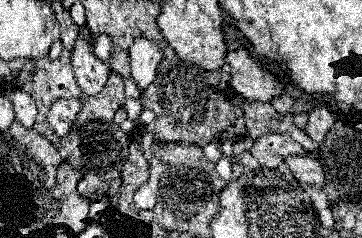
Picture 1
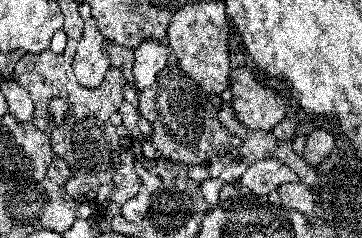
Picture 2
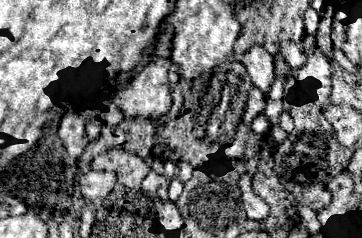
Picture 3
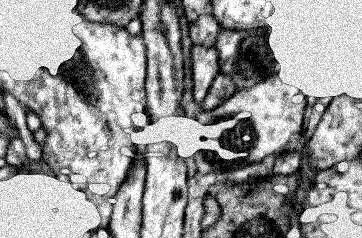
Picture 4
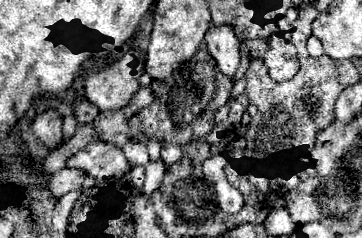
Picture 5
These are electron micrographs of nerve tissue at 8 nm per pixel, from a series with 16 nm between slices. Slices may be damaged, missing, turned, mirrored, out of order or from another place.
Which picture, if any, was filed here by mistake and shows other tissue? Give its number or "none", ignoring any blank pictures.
4

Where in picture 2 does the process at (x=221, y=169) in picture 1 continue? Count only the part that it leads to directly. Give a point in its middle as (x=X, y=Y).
(x=211, y=188)

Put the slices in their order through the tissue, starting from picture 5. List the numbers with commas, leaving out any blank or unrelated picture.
5, 2, 1, 3

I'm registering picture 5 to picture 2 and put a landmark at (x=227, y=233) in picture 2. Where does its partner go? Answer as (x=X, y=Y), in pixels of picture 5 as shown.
(x=128, y=223)

